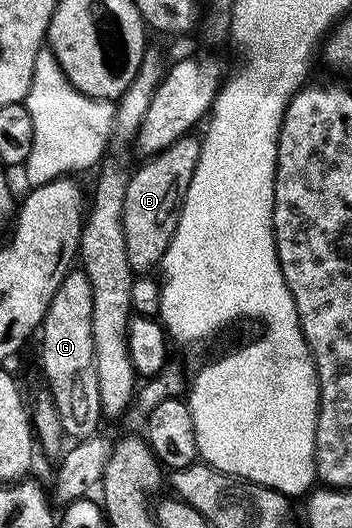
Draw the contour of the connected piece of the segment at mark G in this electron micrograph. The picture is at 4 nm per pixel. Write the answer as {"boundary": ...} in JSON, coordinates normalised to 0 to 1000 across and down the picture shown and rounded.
{"boundary":[[[199,513],[179,528],[179,536],[168,536],[168,551],[156,551],[111,625],[111,640],[116,638],[116,699],[128,705],[131,725],[139,727],[131,729],[134,742],[151,752],[156,778],[168,778],[176,822],[188,830],[207,828],[202,831],[233,831],[273,822],[281,813],[276,803],[293,797],[276,697],[264,686],[261,595],[259,536],[247,528],[247,521],[236,513]]]}

